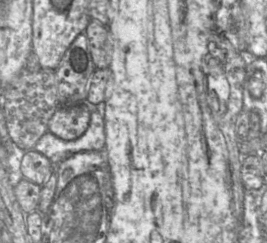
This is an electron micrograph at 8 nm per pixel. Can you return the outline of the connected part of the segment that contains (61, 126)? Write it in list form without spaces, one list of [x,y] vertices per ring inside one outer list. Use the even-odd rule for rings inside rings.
[[[84,104],[59,106],[48,122],[48,131],[60,139],[74,140],[87,129],[90,113]]]

